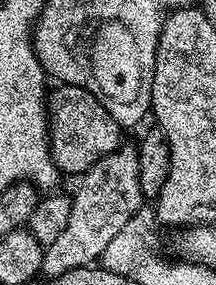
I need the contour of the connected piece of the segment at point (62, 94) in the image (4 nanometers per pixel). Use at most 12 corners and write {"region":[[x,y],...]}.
{"region":[[85,88],[47,99],[51,158],[82,176],[119,149],[121,127]]}

